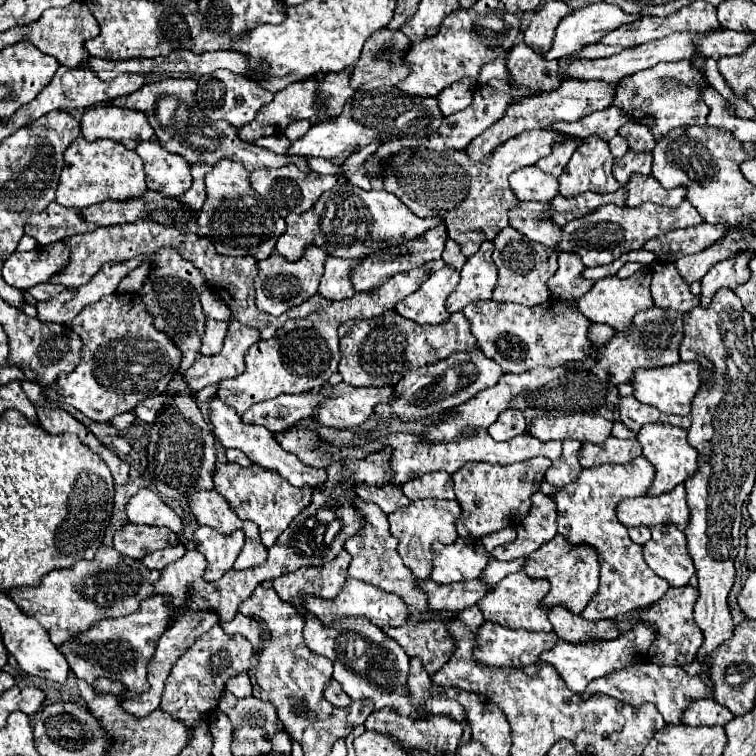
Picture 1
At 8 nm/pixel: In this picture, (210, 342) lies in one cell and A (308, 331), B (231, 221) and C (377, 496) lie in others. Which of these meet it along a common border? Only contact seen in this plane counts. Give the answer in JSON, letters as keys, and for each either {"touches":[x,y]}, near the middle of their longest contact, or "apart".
{"A":"apart","B":"apart","C":"apart"}

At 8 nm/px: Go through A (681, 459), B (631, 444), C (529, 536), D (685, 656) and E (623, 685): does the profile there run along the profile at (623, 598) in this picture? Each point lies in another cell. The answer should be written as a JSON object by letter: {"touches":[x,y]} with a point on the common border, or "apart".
{"A":{"touches":[654,469]},"B":{"touches":[613,463]},"C":{"touches":[557,513]},"D":{"touches":[656,601]},"E":"apart"}

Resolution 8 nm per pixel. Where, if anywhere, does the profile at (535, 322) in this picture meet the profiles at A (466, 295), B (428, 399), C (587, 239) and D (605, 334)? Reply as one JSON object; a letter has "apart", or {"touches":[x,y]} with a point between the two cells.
{"A":{"touches":[476,301]},"B":{"touches":[490,358]},"C":"apart","D":{"touches":[588,338]}}

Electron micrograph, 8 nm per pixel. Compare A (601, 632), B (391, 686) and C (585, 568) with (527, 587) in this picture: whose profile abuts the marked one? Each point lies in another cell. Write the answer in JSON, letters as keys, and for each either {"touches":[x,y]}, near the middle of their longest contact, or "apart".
{"A":{"touches":[549,621]},"B":"apart","C":{"touches":[538,578]}}

